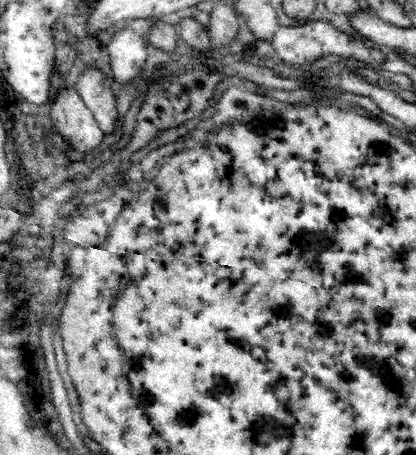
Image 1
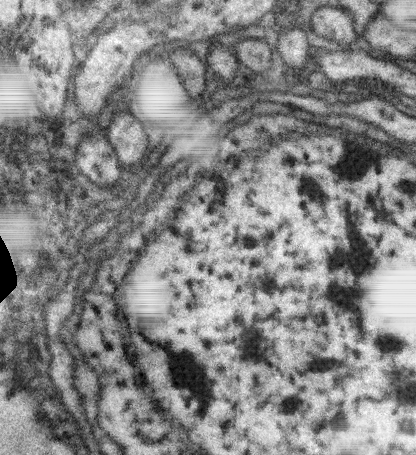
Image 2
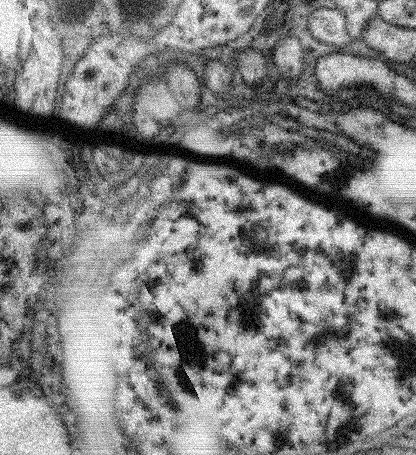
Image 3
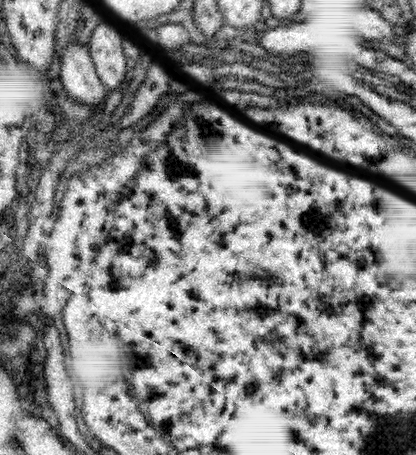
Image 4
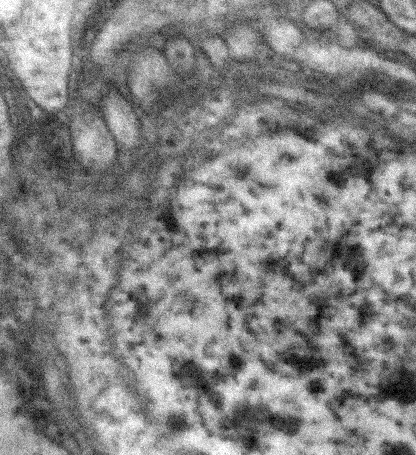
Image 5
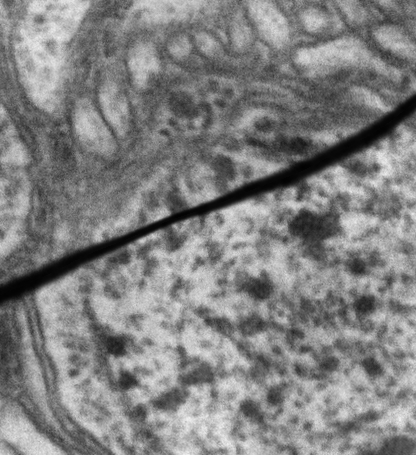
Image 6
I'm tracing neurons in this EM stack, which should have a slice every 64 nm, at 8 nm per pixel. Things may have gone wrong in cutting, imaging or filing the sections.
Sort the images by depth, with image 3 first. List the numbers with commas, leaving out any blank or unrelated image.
3, 2, 5, 1, 6, 4

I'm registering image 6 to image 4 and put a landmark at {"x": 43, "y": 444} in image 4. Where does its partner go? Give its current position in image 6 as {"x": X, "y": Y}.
{"x": 16, "y": 425}

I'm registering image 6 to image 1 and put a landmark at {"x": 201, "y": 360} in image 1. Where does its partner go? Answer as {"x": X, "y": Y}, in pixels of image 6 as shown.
{"x": 182, "y": 344}

